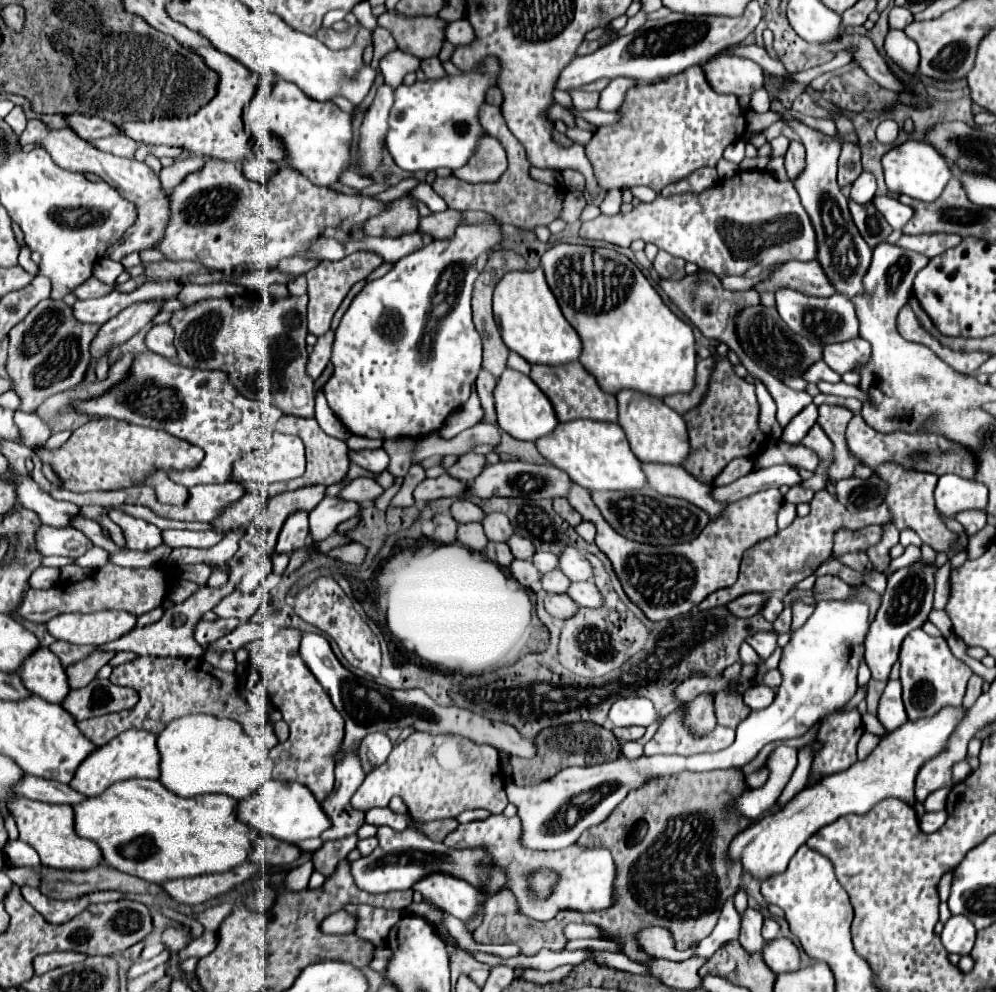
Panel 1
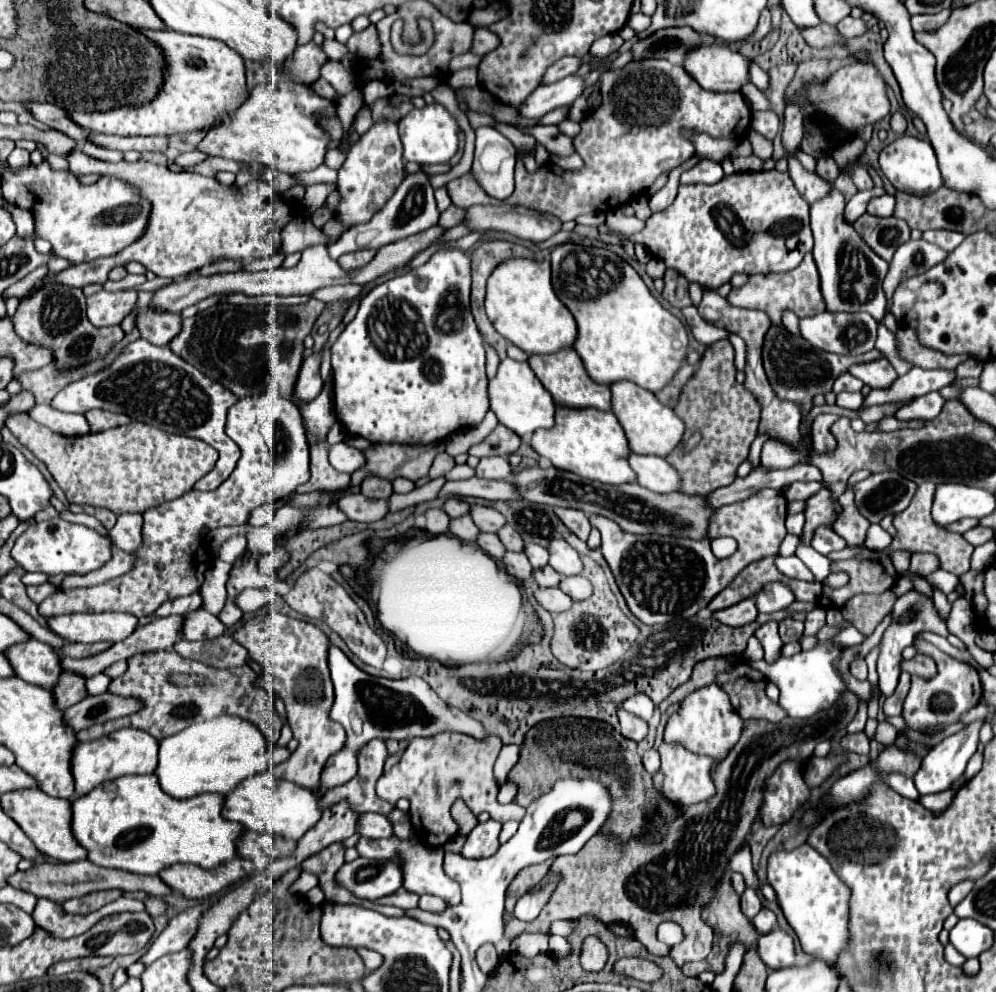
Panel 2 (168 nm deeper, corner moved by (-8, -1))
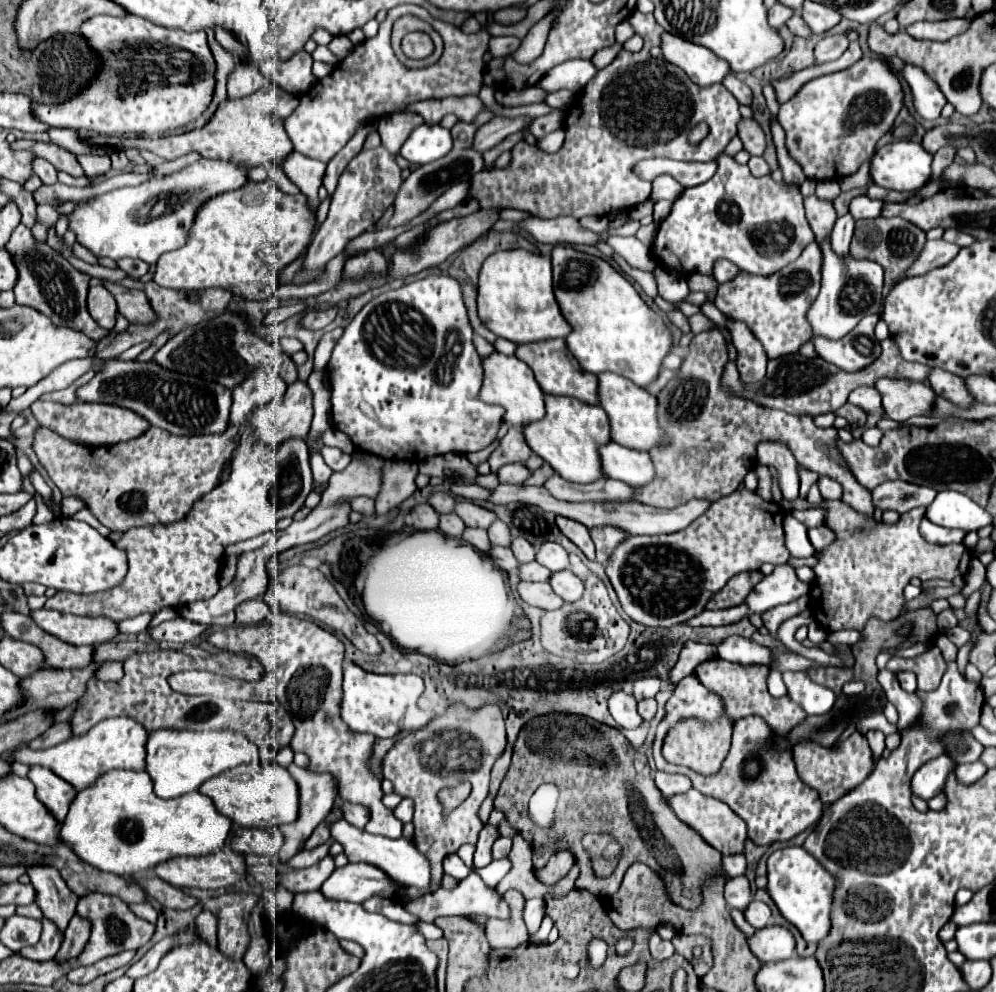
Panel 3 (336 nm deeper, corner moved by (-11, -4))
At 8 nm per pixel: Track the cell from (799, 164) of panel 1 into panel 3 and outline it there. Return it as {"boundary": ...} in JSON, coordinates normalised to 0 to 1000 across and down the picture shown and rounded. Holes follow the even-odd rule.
{"boundary":[[[819,197],[809,199],[807,209],[809,209],[809,221],[813,225],[813,231],[819,243],[825,245],[825,241],[829,241],[829,237],[835,235],[835,229],[839,225],[839,213],[833,203],[825,203]]]}

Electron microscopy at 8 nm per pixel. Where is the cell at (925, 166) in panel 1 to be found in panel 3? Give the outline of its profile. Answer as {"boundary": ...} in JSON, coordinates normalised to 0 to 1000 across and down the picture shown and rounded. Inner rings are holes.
{"boundary":[[[898,142],[884,148],[873,160],[873,178],[880,186],[900,193],[926,189],[934,178],[936,156],[918,142]]]}

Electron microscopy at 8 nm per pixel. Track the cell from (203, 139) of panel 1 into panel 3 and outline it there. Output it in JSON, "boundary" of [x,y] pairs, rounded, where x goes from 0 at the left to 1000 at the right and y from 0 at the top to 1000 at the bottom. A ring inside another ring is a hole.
{"boundary":[[[98,15],[82,23],[78,33],[94,47],[98,57],[102,59],[102,72],[94,78],[94,84],[82,92],[82,96],[74,96],[74,100],[66,100],[60,106],[42,106],[32,104],[32,114],[38,122],[52,126],[52,128],[68,128],[80,134],[94,132],[98,136],[157,136],[161,132],[171,132],[175,128],[183,128],[195,122],[211,104],[215,92],[215,57],[207,43],[205,31],[179,31],[169,27],[159,27],[149,19],[137,15],[122,15],[122,17],[108,17]]]}

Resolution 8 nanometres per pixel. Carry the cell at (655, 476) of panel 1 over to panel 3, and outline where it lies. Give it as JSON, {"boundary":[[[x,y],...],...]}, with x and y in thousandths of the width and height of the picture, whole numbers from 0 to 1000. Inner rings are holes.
{"boundary":[[[606,447],[600,453],[604,459],[604,475],[608,481],[627,485],[635,491],[649,489],[657,483],[657,469],[649,455],[637,455],[620,447]]]}

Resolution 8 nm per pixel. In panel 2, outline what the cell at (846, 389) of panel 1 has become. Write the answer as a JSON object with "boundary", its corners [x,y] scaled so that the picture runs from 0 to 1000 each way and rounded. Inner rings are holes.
{"boundary":[[[842,395],[840,397],[840,409],[850,411],[850,413],[860,413],[868,407],[868,397],[866,395]]]}

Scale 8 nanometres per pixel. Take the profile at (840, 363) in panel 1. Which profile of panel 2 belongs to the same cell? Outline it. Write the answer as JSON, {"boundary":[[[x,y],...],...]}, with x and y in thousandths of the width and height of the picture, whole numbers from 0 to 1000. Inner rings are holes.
{"boundary":[[[889,361],[874,363],[874,365],[866,365],[866,367],[856,367],[852,371],[852,375],[858,381],[866,383],[874,391],[891,391],[901,381],[897,369]]]}

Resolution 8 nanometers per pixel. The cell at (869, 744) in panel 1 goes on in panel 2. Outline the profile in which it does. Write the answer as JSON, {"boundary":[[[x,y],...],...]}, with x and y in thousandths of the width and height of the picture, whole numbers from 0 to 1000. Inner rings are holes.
{"boundary":[[[883,728],[877,746],[883,750],[895,750],[899,744],[901,744],[901,736],[893,728]]]}

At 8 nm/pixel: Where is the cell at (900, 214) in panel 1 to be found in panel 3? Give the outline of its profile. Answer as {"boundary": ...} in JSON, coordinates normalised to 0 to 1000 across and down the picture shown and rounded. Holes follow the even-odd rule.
{"boundary":[[[861,197],[853,203],[853,217],[857,217],[857,221],[878,221],[886,215],[886,203],[873,201],[871,197]]]}

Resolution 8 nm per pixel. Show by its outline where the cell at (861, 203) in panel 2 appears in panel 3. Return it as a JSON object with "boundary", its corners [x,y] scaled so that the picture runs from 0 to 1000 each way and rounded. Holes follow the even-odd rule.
{"boundary":[[[845,217],[839,221],[835,239],[833,239],[833,249],[837,249],[839,257],[851,257],[853,255],[853,241],[857,235],[857,221],[855,217]]]}

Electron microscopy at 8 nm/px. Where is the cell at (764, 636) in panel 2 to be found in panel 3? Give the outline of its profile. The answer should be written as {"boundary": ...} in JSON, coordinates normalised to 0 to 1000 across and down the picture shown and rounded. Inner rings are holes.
{"boundary":[[[805,600],[805,602],[801,602],[801,604],[799,604],[799,606],[795,606],[795,608],[775,612],[775,614],[771,614],[771,616],[767,616],[767,618],[765,618],[767,632],[771,632],[773,640],[777,640],[777,642],[779,642],[781,630],[783,630],[785,626],[789,626],[791,622],[797,622],[797,620],[801,620],[801,618],[809,616],[811,612],[813,612],[813,602],[811,602],[811,600]]]}

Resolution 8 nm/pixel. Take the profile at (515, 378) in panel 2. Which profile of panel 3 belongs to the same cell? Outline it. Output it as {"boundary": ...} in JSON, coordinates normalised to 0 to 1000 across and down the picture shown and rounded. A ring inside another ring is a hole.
{"boundary":[[[496,354],[488,362],[484,362],[484,374],[486,374],[486,382],[484,382],[480,402],[484,402],[486,406],[504,408],[508,412],[506,424],[524,430],[528,426],[534,426],[534,424],[540,424],[546,420],[546,416],[548,416],[546,396],[544,396],[542,388],[538,386],[534,372],[526,364],[522,364],[516,358],[506,358],[506,356]]]}

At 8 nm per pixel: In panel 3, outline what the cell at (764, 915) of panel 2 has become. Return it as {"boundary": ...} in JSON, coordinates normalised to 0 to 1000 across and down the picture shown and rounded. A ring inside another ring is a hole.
{"boundary":[[[755,908],[753,914],[749,914],[747,918],[747,926],[757,934],[757,936],[765,936],[773,930],[773,914],[765,908]]]}

